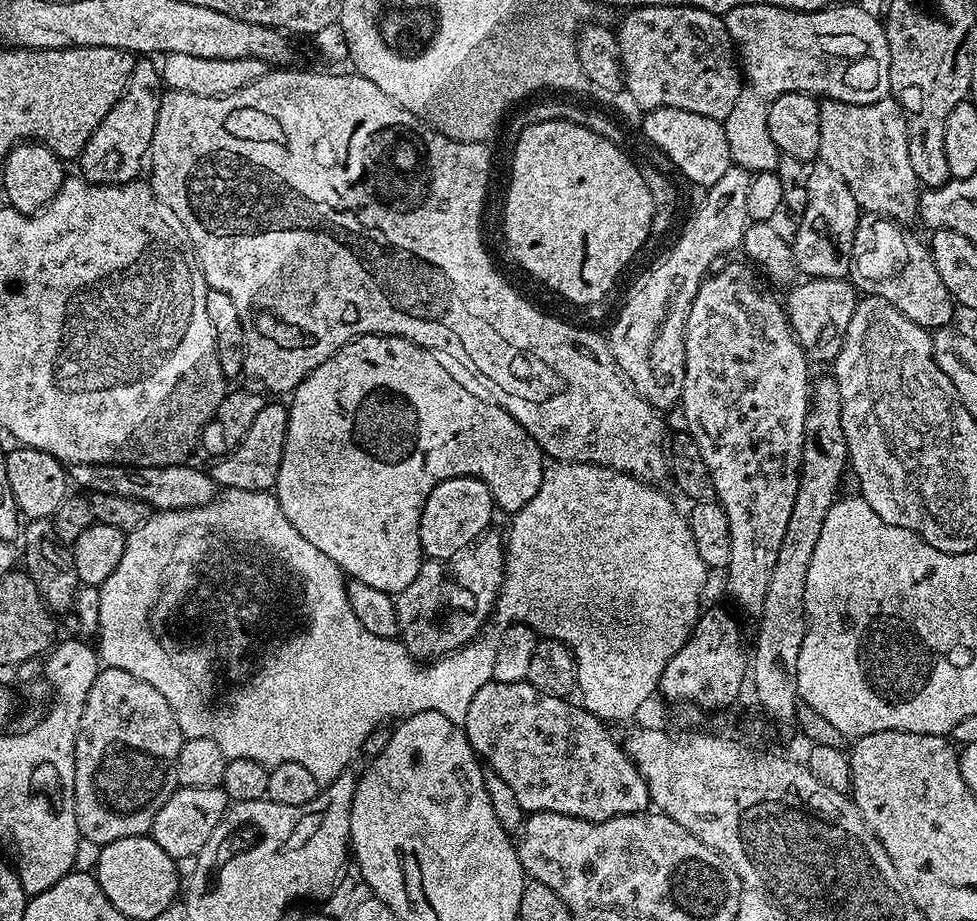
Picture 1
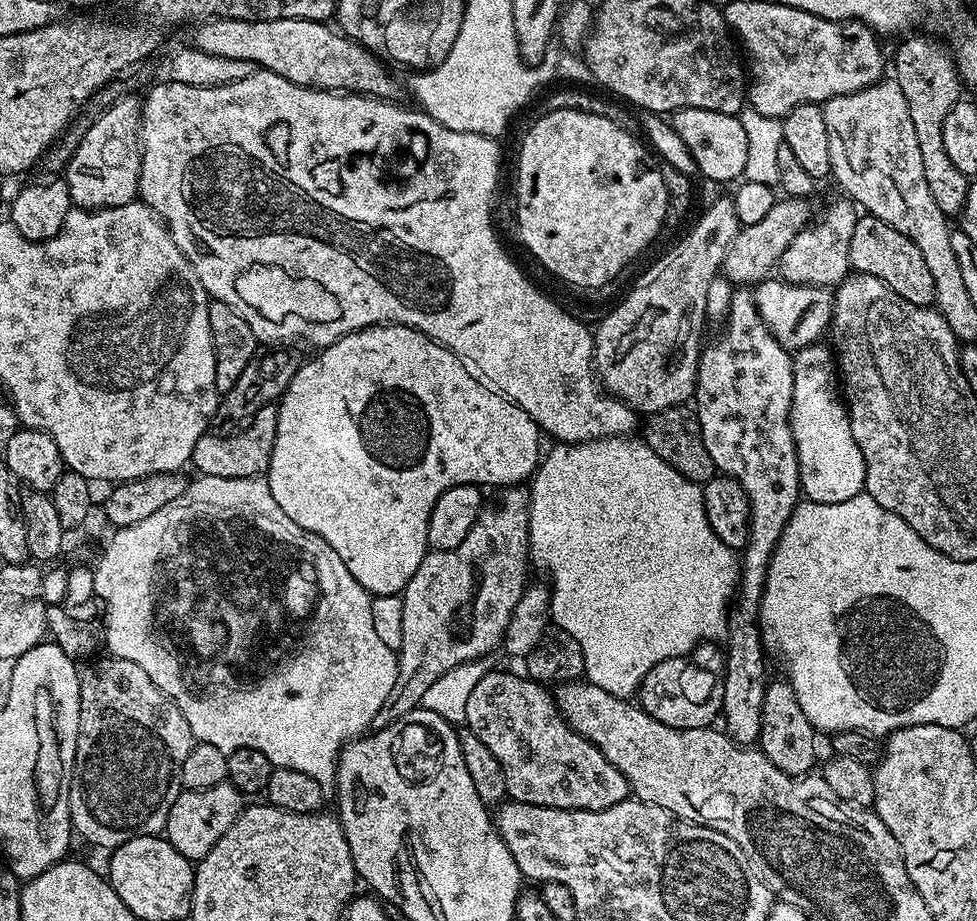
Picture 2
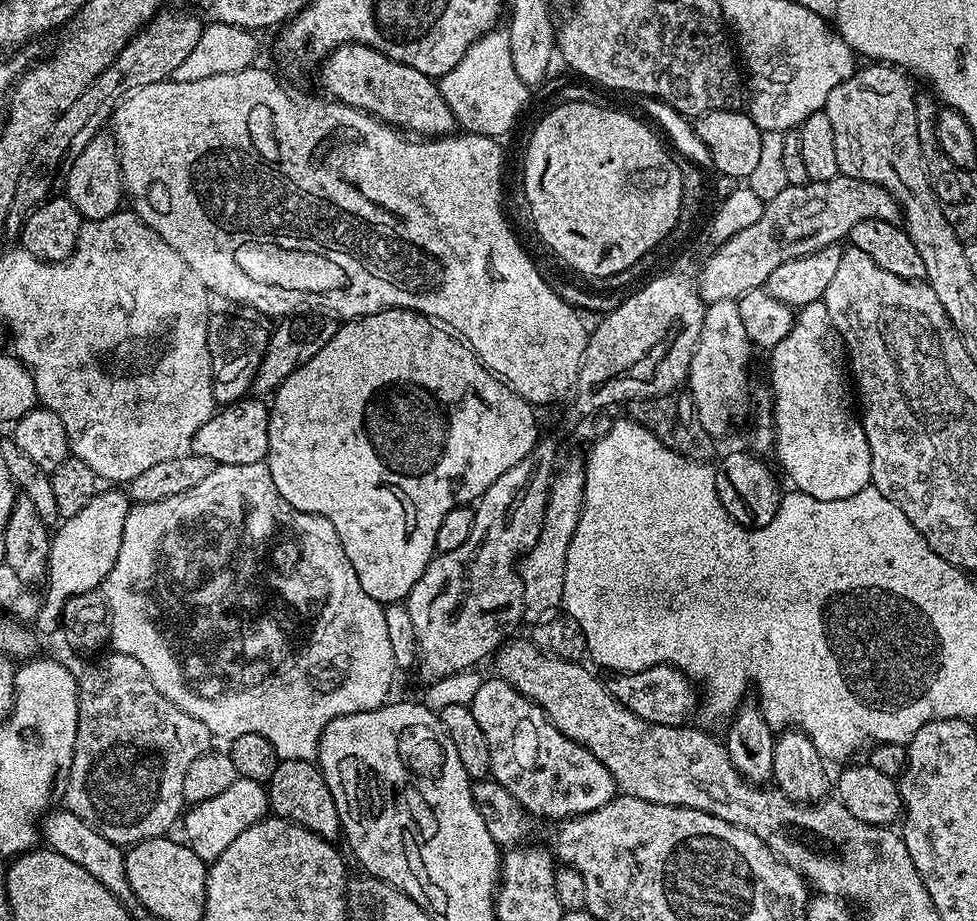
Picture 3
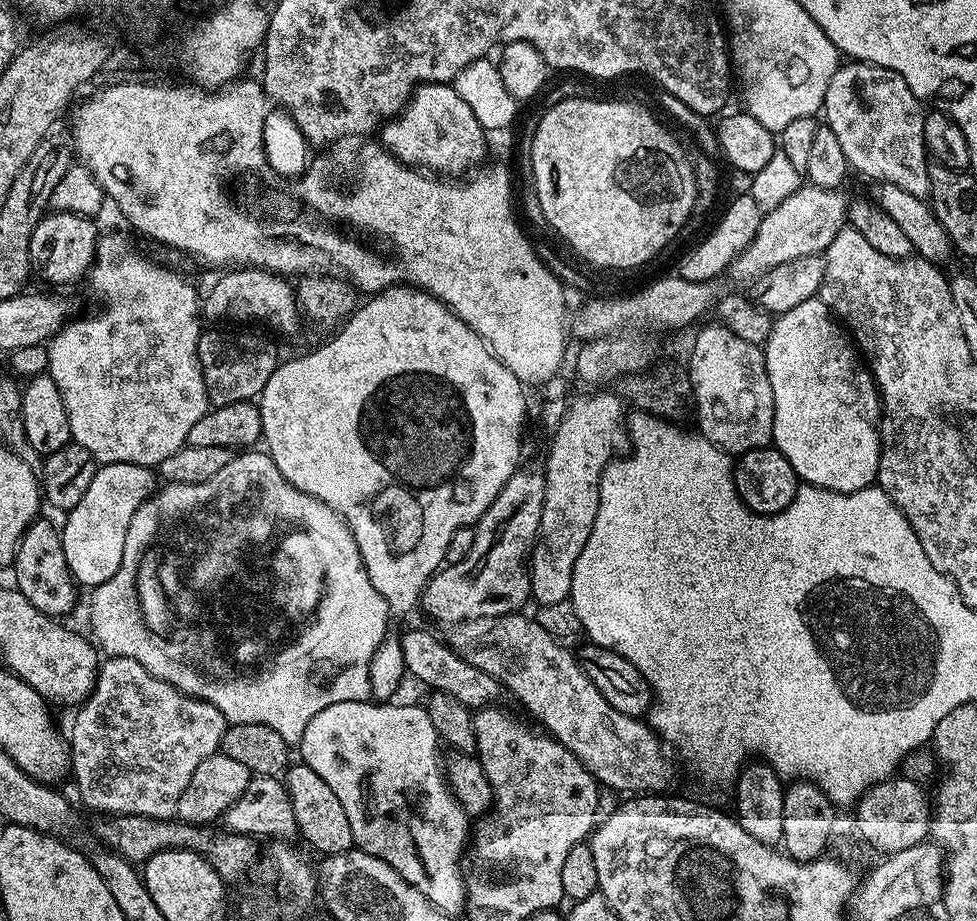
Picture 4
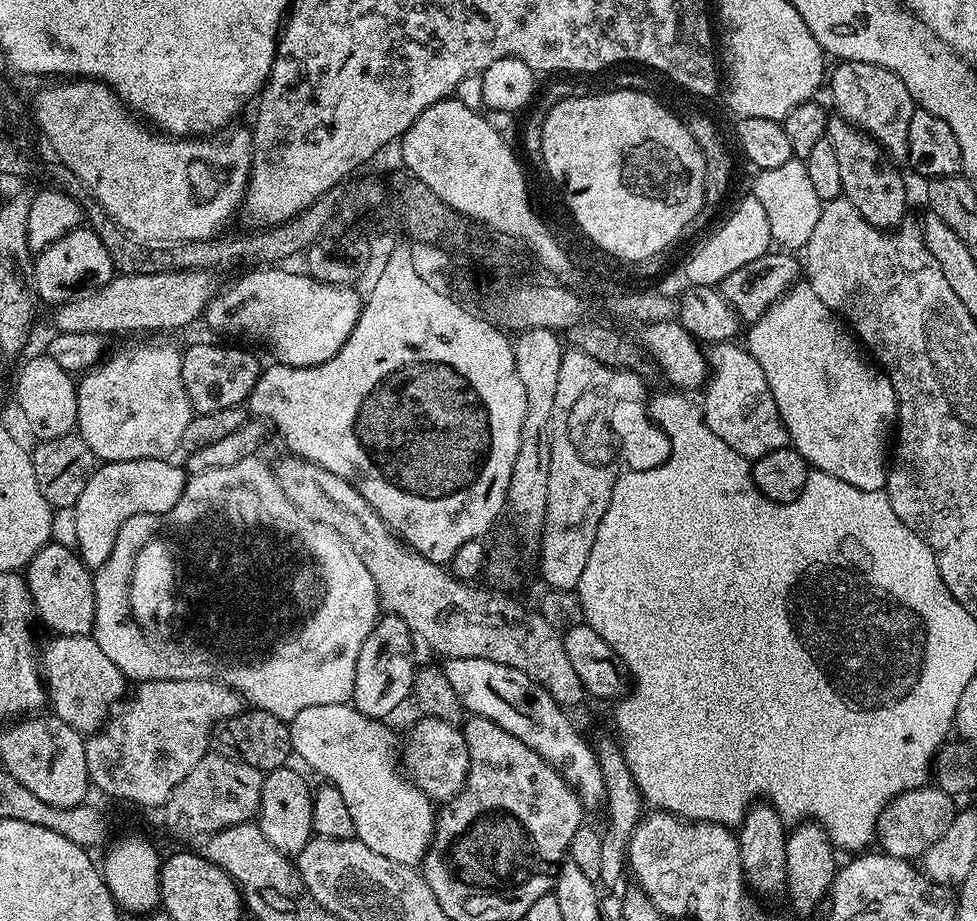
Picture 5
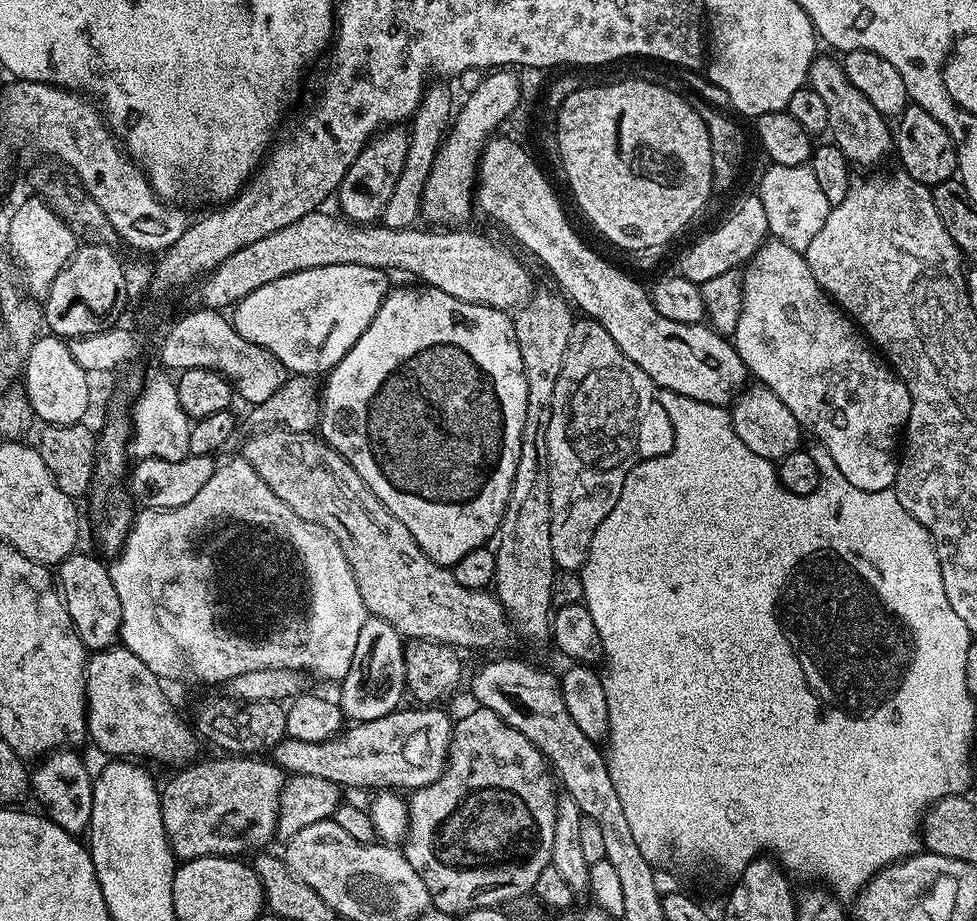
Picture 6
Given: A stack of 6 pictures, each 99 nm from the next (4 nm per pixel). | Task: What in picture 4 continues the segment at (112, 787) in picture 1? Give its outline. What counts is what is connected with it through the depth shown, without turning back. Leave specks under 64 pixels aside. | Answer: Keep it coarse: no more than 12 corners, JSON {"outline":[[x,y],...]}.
{"outline":[[108,656],[75,709],[96,814],[170,820],[229,723]]}

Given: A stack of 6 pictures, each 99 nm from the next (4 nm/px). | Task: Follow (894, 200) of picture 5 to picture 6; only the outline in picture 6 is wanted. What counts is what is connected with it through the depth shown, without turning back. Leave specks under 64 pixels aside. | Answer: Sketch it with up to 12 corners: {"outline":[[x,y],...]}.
{"outline":[[814,57],[807,83],[826,105],[827,135],[860,170],[894,152],[893,129],[846,78]]}

